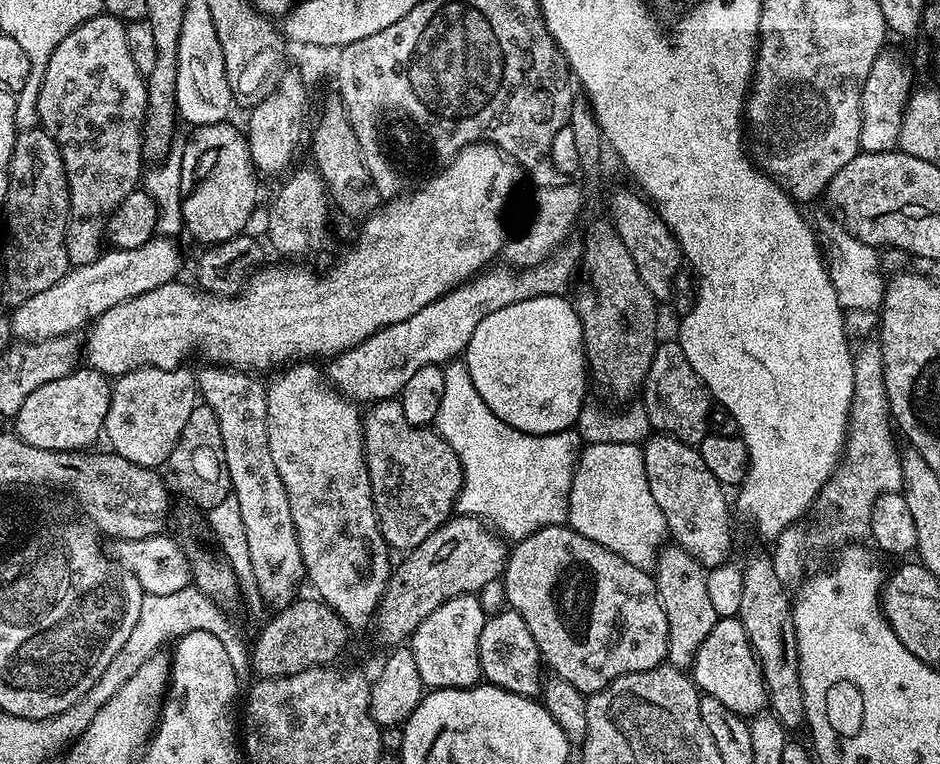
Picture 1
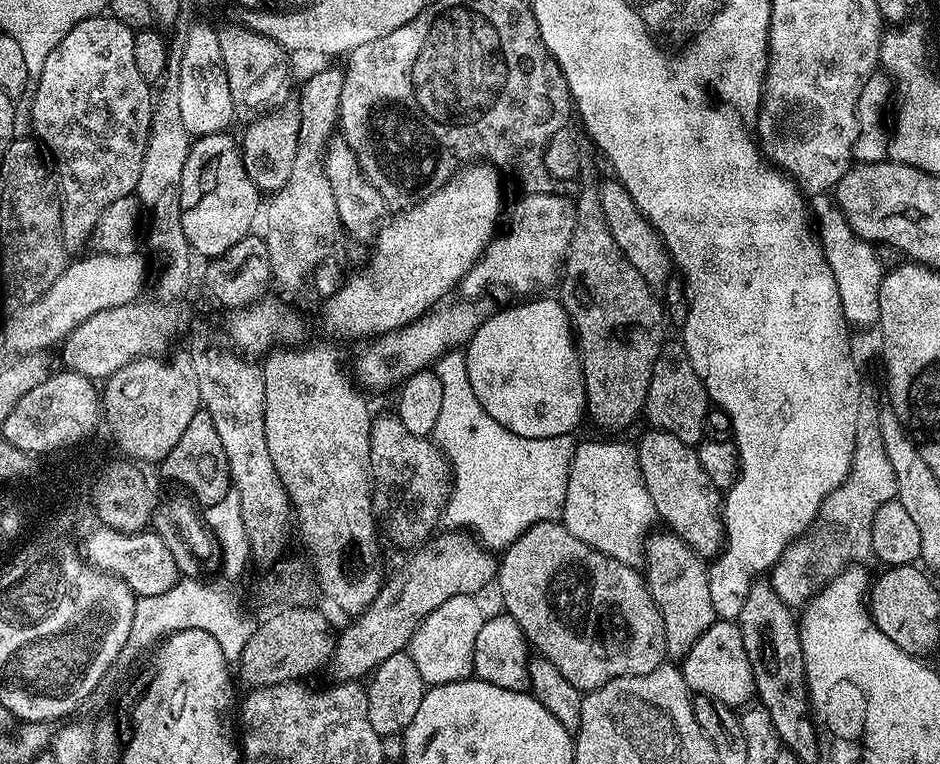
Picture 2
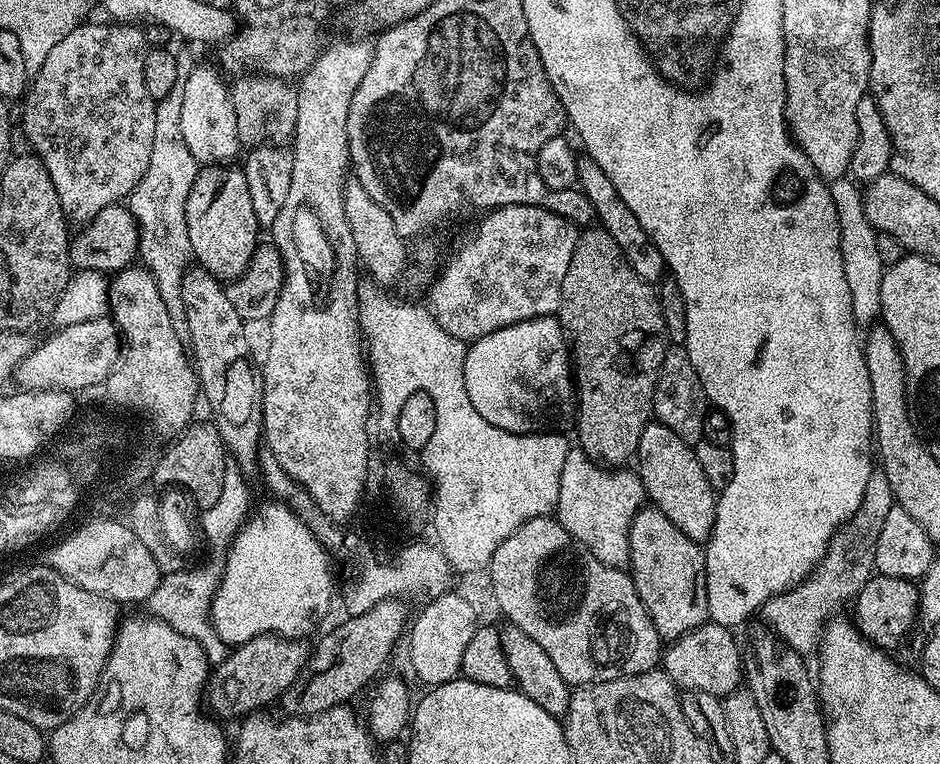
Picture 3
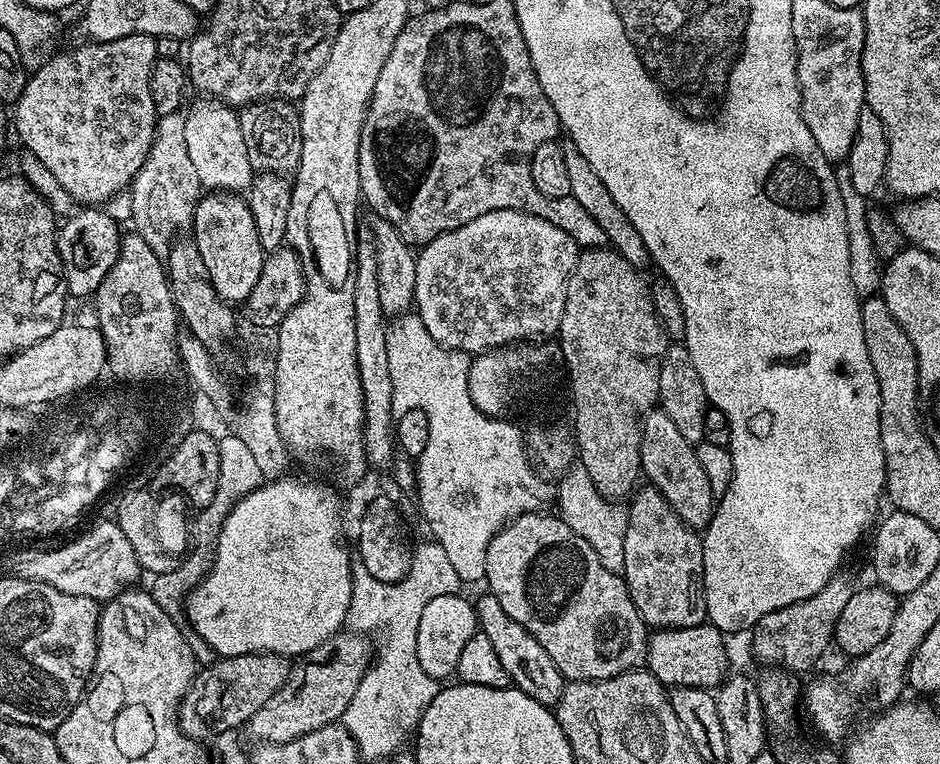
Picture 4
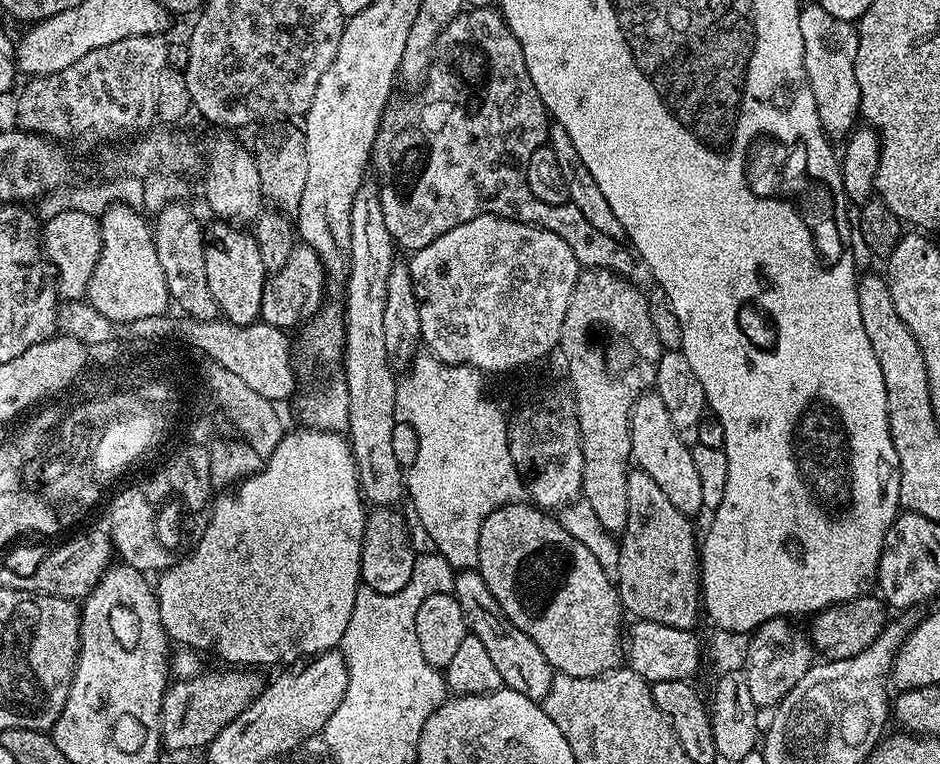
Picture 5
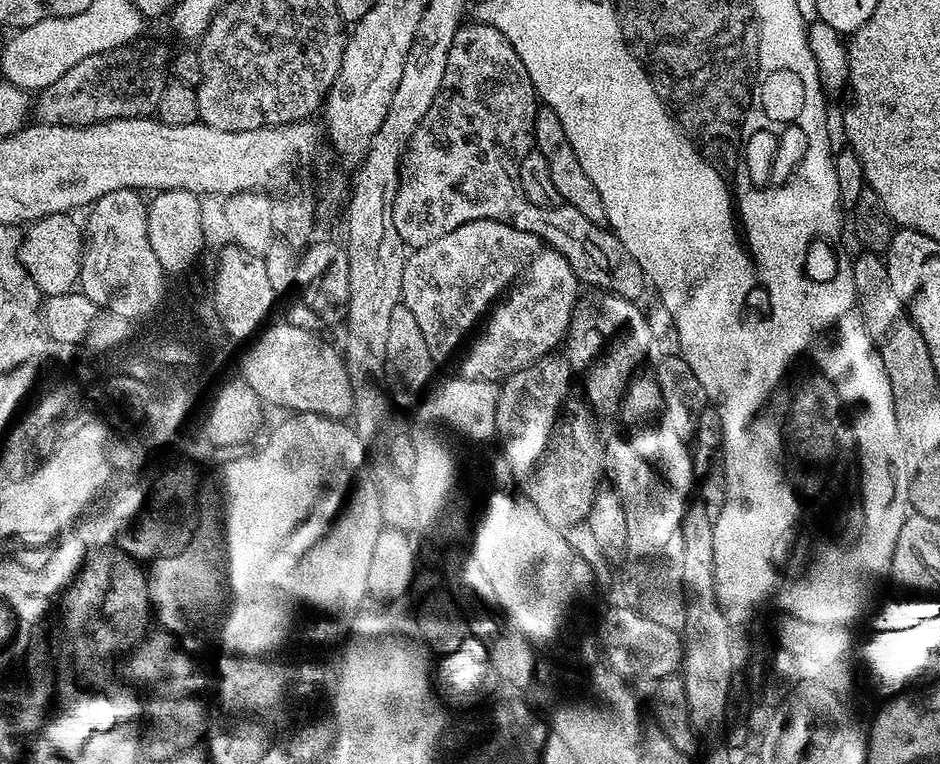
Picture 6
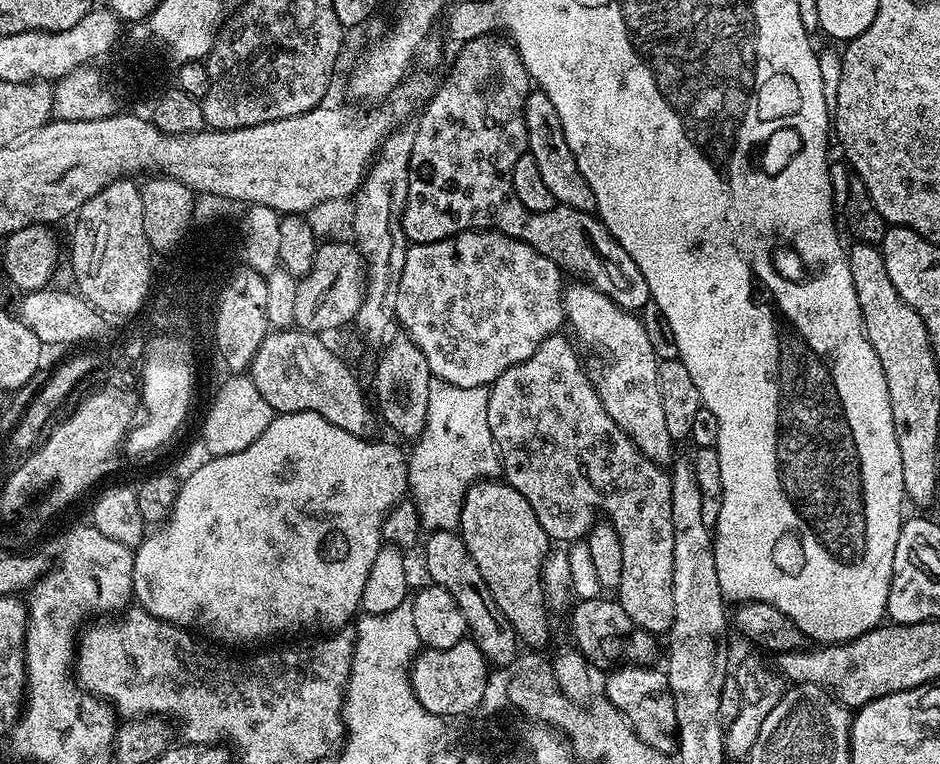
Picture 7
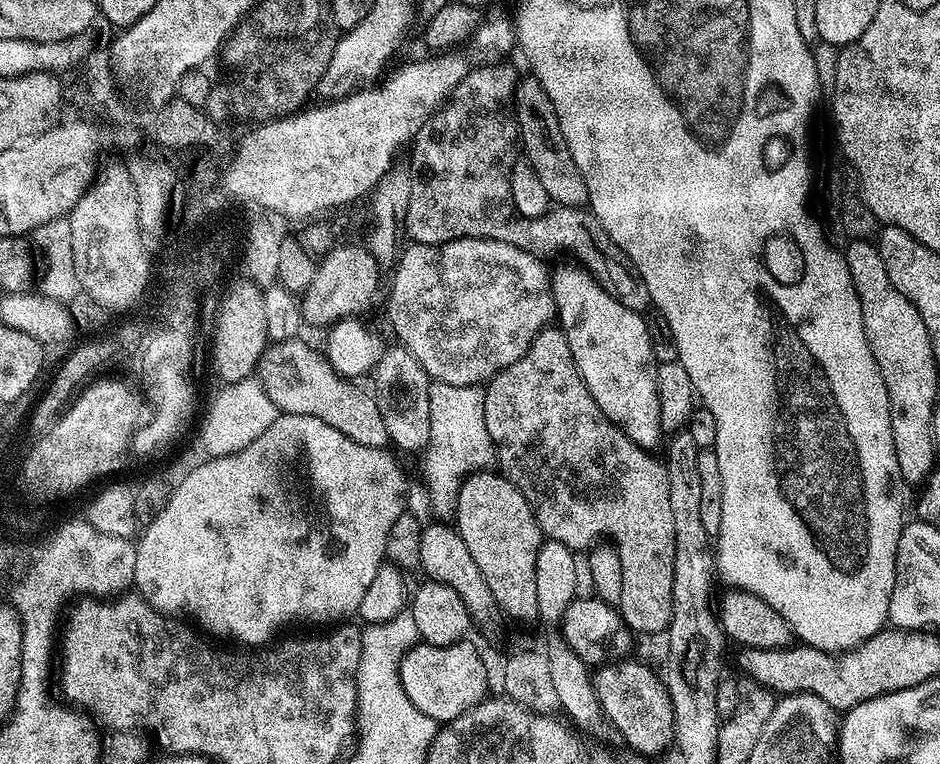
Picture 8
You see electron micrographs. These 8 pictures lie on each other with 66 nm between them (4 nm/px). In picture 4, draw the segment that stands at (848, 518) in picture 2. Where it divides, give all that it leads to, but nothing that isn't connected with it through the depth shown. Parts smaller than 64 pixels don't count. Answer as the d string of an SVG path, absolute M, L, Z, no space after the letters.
M837 574L817 596L806 598L802 602L794 602L790 606L782 606L780 610L774 610L766 614L766 618L758 618L756 625L750 630L752 636L752 652L764 664L772 664L773 669L787 670L792 674L801 674L807 668L812 668L820 660L820 655L827 650L828 644L833 643L838 614L842 614L842 609L846 607L846 602L856 593L857 585L851 584L844 577L844 574Z

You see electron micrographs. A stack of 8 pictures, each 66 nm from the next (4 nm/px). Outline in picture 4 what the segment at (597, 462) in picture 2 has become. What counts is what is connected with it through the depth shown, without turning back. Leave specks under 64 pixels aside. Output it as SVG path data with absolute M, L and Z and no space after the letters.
M573 466L559 477L560 483L560 509L558 515L561 520L583 538L590 550L598 554L598 562L606 566L606 570L623 573L626 562L626 526L628 514L625 505L620 502L609 502L604 495L592 485L586 470L579 466Z

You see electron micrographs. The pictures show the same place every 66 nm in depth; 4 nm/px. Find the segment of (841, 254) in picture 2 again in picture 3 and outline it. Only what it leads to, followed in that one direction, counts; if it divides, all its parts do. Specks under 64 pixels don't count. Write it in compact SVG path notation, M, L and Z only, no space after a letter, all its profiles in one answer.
M845 174L829 181L829 188L839 218L839 242L842 262L846 270L846 284L850 288L851 308L854 310L857 323L868 326L880 314L881 284L886 267L879 257L878 233L865 216L863 191L853 177Z

